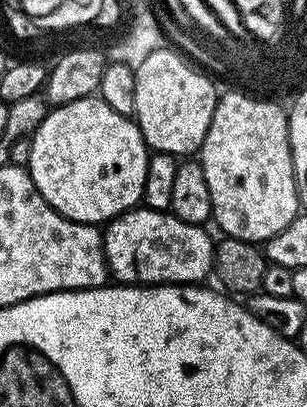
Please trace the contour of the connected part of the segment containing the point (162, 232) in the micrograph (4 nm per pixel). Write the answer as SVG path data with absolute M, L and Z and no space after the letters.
M126 210L102 227L110 277L132 286L186 286L204 281L215 265L215 242L203 226L194 226L166 210Z

